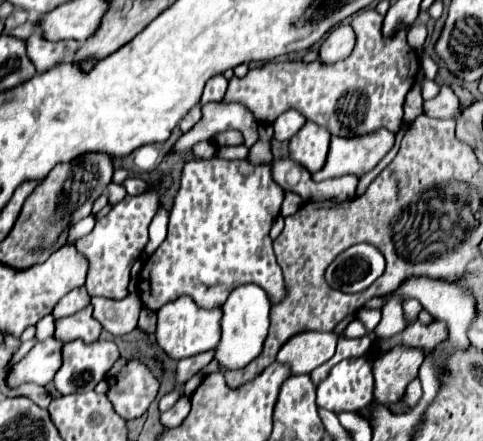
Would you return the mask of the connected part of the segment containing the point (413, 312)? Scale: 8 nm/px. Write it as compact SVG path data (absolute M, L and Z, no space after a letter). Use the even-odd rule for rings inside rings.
M406 298L406 300L402 300L402 308L404 308L404 314L406 314L406 320L408 320L408 322L416 320L418 312L422 310L422 308L420 308L420 304L418 304L416 300L412 300L412 298Z

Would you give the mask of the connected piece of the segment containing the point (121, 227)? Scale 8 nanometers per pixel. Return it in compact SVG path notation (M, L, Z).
M156 190L144 192L140 196L126 196L122 202L118 202L108 216L100 218L94 226L94 230L72 244L76 250L88 258L90 270L86 280L86 290L90 296L104 296L110 300L122 300L128 294L128 282L130 282L130 268L142 254L146 242L148 242L148 226L158 210L160 194Z

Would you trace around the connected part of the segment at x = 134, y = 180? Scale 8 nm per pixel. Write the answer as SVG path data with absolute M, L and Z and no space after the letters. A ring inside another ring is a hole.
M130 176L126 182L124 182L128 194L138 194L138 192L144 192L148 188L148 184L138 176Z

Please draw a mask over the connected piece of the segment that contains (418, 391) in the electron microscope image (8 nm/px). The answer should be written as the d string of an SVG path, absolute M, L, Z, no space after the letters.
M414 380L414 382L410 382L410 384L408 384L408 392L404 394L402 404L398 404L394 410L396 410L398 414L408 412L412 406L416 406L416 402L420 400L420 396L422 396L422 386L420 386L420 380Z

